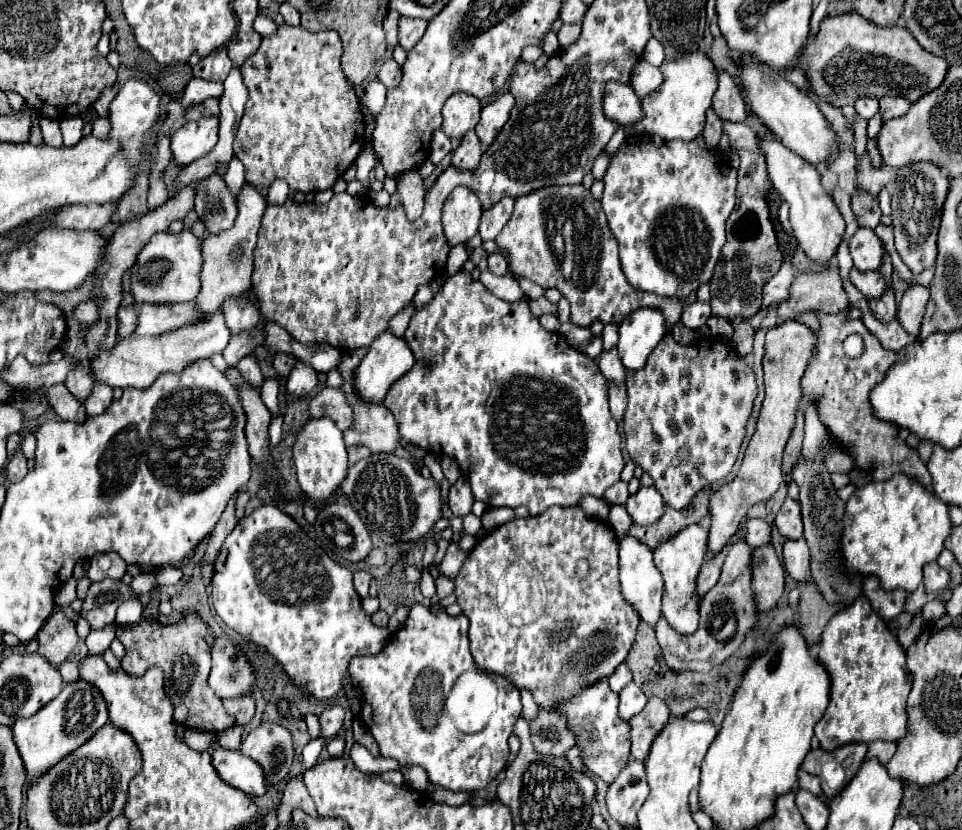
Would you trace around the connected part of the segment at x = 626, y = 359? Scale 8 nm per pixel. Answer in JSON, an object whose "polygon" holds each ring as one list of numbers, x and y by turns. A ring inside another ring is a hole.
{"polygon":[[638,308,618,328,618,354,628,370,644,368,650,352,666,334,666,320,656,308]]}

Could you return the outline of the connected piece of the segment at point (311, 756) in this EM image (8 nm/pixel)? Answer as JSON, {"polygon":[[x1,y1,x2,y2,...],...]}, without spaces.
{"polygon":[[319,738,311,740,302,751,302,757,305,769,312,768,320,756,320,753,324,747,325,739]]}

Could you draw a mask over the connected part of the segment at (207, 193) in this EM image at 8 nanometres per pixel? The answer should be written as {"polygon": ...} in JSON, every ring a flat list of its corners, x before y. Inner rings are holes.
{"polygon":[[212,174,196,182,196,204,194,210,204,222,210,234,220,234,234,226,236,220,236,198,226,188,218,174]]}

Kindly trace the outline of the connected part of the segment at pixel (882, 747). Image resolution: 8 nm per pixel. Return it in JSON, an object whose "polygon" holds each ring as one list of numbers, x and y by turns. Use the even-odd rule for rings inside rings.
{"polygon":[[872,742,868,744,866,758,878,758,880,764,888,764,894,752,896,752,896,742]]}

